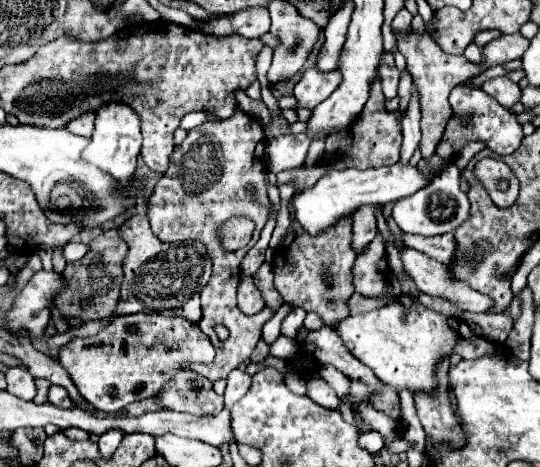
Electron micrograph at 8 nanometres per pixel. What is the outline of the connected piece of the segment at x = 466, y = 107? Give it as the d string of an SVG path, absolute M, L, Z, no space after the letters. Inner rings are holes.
M455 86L451 96L449 96L449 104L455 110L457 118L451 118L447 122L445 134L443 134L443 142L437 148L437 154L443 160L453 160L453 154L459 152L459 148L463 144L467 144L469 140L483 140L493 152L507 156L513 154L521 140L523 140L523 132L521 132L521 124L517 122L515 114L511 114L511 110L503 108L495 98L491 98L489 94L485 94L481 88L469 88L469 86ZM471 114L471 122L467 126L461 124L461 116Z

